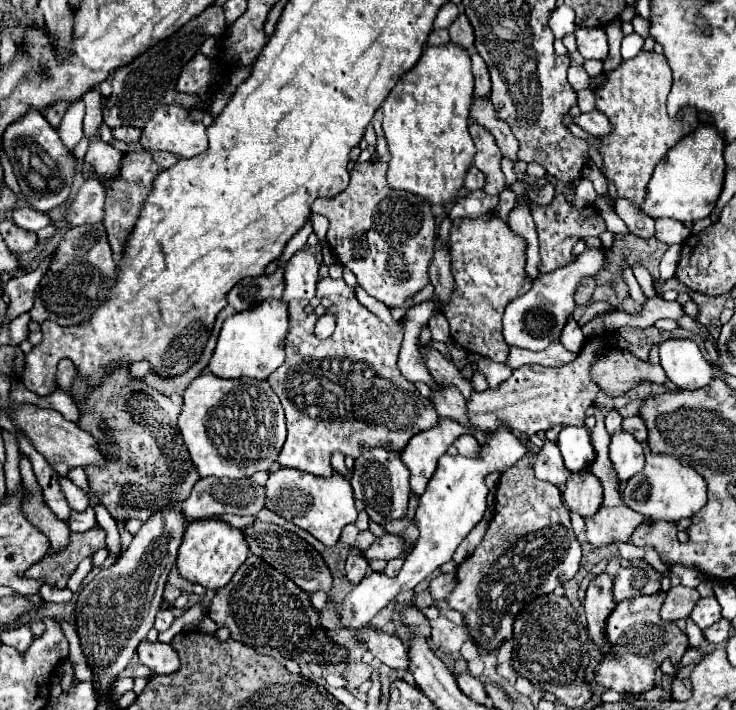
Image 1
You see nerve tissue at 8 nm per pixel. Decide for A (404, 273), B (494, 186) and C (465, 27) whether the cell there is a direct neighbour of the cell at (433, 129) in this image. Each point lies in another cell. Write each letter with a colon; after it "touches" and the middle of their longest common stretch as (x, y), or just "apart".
A: touches (403, 190)
B: touches (473, 142)
C: touches (460, 46)

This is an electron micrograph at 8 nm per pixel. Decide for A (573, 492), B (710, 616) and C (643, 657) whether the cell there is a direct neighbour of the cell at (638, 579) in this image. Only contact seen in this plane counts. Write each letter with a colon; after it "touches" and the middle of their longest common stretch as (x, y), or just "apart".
A: apart
B: apart
C: touches (638, 596)

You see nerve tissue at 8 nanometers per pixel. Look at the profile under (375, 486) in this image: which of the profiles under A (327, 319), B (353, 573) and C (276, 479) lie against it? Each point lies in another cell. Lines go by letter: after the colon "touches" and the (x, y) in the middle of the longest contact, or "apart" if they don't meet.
A: apart
B: apart
C: touches (351, 487)

